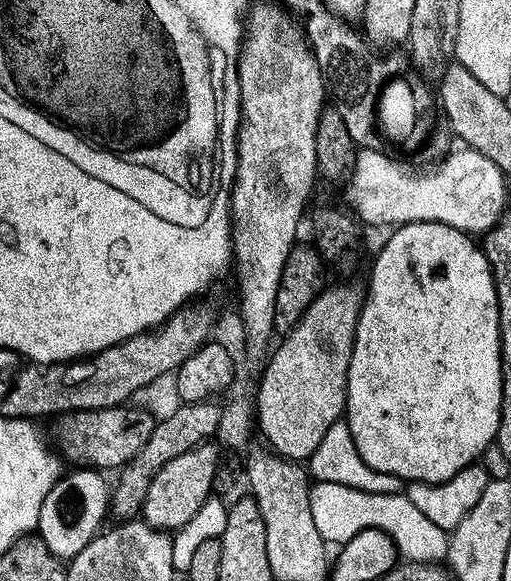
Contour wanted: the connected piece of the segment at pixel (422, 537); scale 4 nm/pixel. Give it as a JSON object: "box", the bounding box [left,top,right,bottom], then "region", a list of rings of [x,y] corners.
{"box":[310,482,449,564],"region":[[[335,482],[313,483],[310,487],[310,515],[314,517],[314,526],[318,526],[318,534],[332,546],[343,546],[354,534],[362,530],[382,530],[396,544],[396,551],[405,561],[430,564],[440,562],[448,555],[449,533],[443,528],[434,526],[426,514],[420,513],[418,506],[408,500],[407,495],[364,493],[362,490],[351,489],[350,486]]]}

